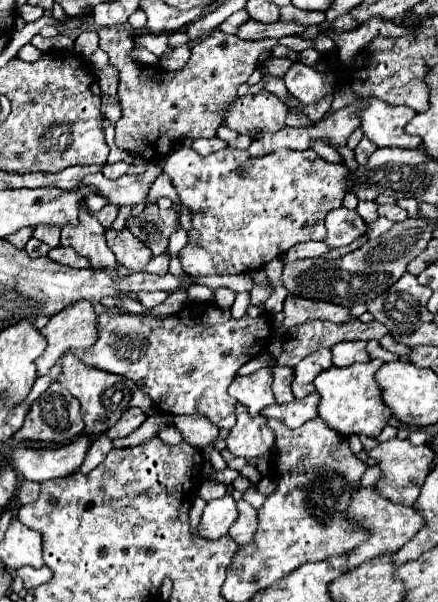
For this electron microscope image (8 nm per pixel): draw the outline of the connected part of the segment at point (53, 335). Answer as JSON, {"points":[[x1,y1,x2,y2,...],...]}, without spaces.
{"points":[[89,300,75,302,55,314,41,332,47,338,47,350,43,356,37,358,37,372,39,376,47,374,49,368,67,352,67,350,81,350,93,346,97,340,97,312]]}

